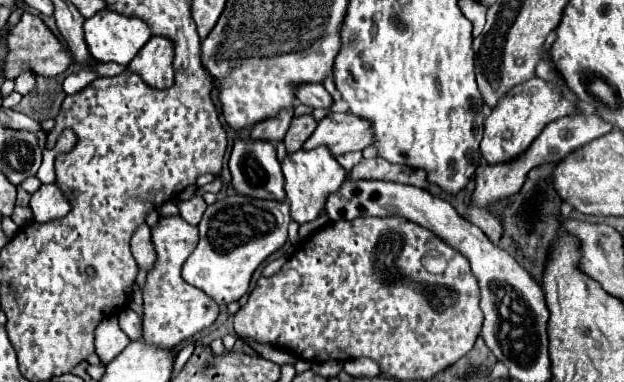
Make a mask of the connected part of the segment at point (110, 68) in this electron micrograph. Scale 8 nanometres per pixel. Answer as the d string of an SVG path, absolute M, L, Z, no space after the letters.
M107 62L107 64L99 64L99 66L93 66L93 70L99 74L99 76L117 76L121 72L127 70L127 66L121 66L121 64L113 64L113 62Z

